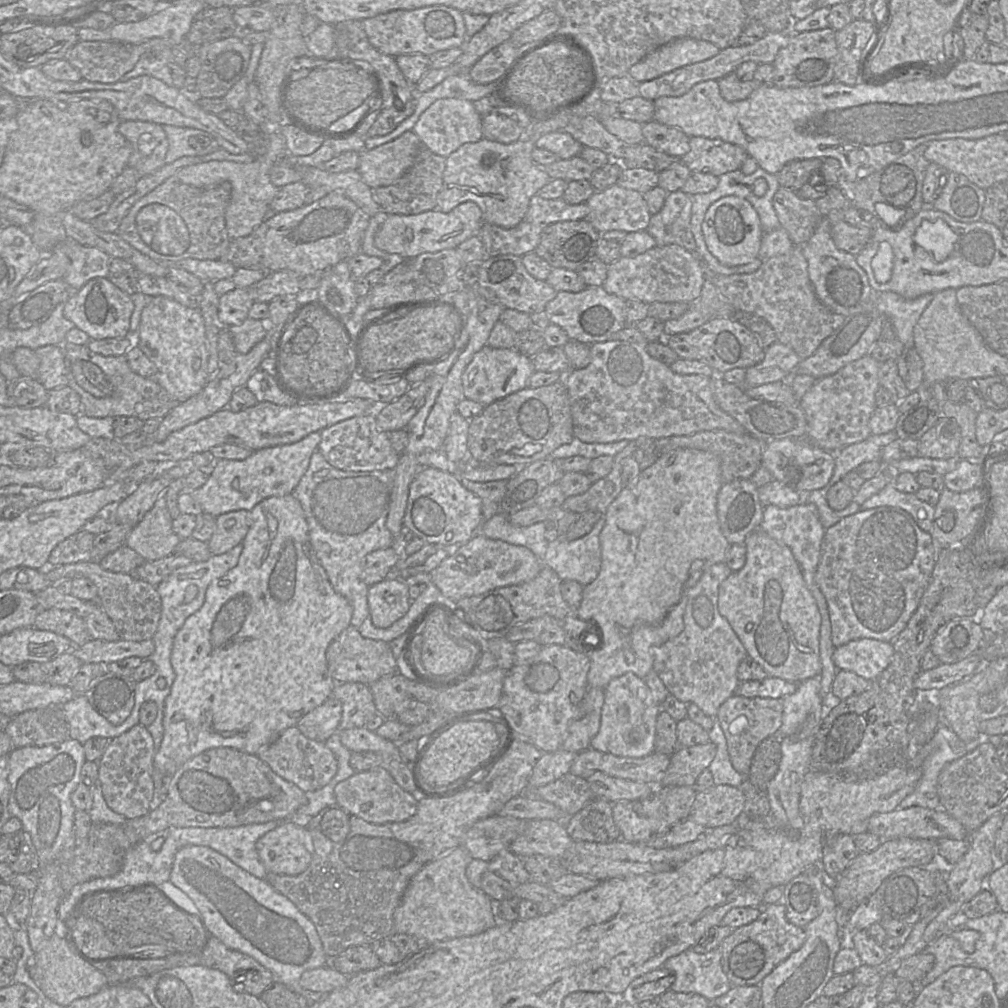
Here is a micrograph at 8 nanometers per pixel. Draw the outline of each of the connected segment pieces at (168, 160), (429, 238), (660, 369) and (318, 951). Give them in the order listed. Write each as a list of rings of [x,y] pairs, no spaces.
[[[161,125],[168,140],[168,152],[165,157],[165,165],[171,164],[177,159],[185,156],[202,156],[212,152],[212,148],[194,149],[189,145],[191,137],[206,135],[199,129],[177,127],[172,125]]]
[[[463,202],[449,212],[439,211],[436,205],[435,209],[419,214],[384,215],[374,235],[374,244],[382,251],[413,259],[426,252],[456,249],[459,244],[477,235],[482,225],[482,212],[475,202]]]
[[[607,340],[596,342],[590,345],[591,362],[584,368],[570,369],[566,374],[561,374],[560,381],[566,386],[573,417],[574,437],[587,443],[609,443],[621,440],[635,441],[639,437],[649,437],[652,439],[666,438],[671,436],[686,436],[702,431],[724,430],[736,434],[747,433],[744,427],[733,417],[724,412],[714,399],[711,390],[711,377],[703,375],[690,374],[682,375],[674,373],[670,366],[651,357],[646,351],[645,345],[638,343],[624,342],[620,340]]]
[[[191,845],[177,852],[169,881],[193,900],[212,936],[228,948],[254,958],[272,972],[274,981],[279,981],[293,992],[302,995],[308,1001],[308,1005],[320,1001],[328,994],[306,990],[299,983],[303,972],[326,965],[326,953],[314,924],[265,880],[251,875],[209,847]]]

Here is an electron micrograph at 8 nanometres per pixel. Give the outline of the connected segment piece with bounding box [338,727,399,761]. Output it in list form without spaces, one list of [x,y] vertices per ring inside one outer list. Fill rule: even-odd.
[[[358,727],[338,732],[341,743],[351,752],[376,752],[381,754],[386,761],[399,758],[399,744],[379,736],[375,731],[370,731],[365,727]]]

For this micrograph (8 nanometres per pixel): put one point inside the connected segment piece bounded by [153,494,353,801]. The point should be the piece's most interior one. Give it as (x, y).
(251, 662)

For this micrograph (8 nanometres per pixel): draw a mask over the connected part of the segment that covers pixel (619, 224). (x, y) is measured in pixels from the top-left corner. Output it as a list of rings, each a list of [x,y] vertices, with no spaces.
[[[618,184],[595,191],[586,202],[590,212],[585,219],[600,234],[611,230],[644,231],[651,219],[643,195]]]

